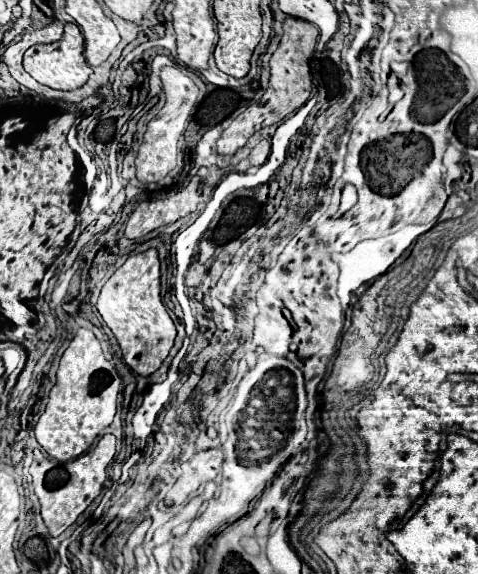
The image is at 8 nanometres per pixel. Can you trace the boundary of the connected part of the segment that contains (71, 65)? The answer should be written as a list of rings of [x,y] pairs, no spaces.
[[[67,23],[61,41],[27,49],[23,55],[23,69],[33,79],[37,79],[41,85],[47,85],[51,89],[75,91],[75,89],[83,87],[91,75],[91,67],[87,65],[87,61],[83,57],[83,35],[81,35],[81,31],[73,23]]]

